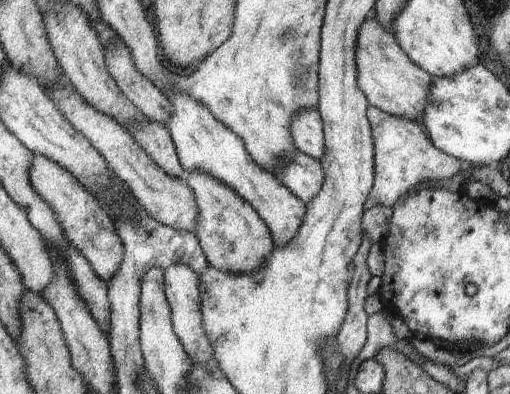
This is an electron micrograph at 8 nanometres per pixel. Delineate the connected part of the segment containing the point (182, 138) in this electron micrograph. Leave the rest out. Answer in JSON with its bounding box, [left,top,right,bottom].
[166,92,307,248]

